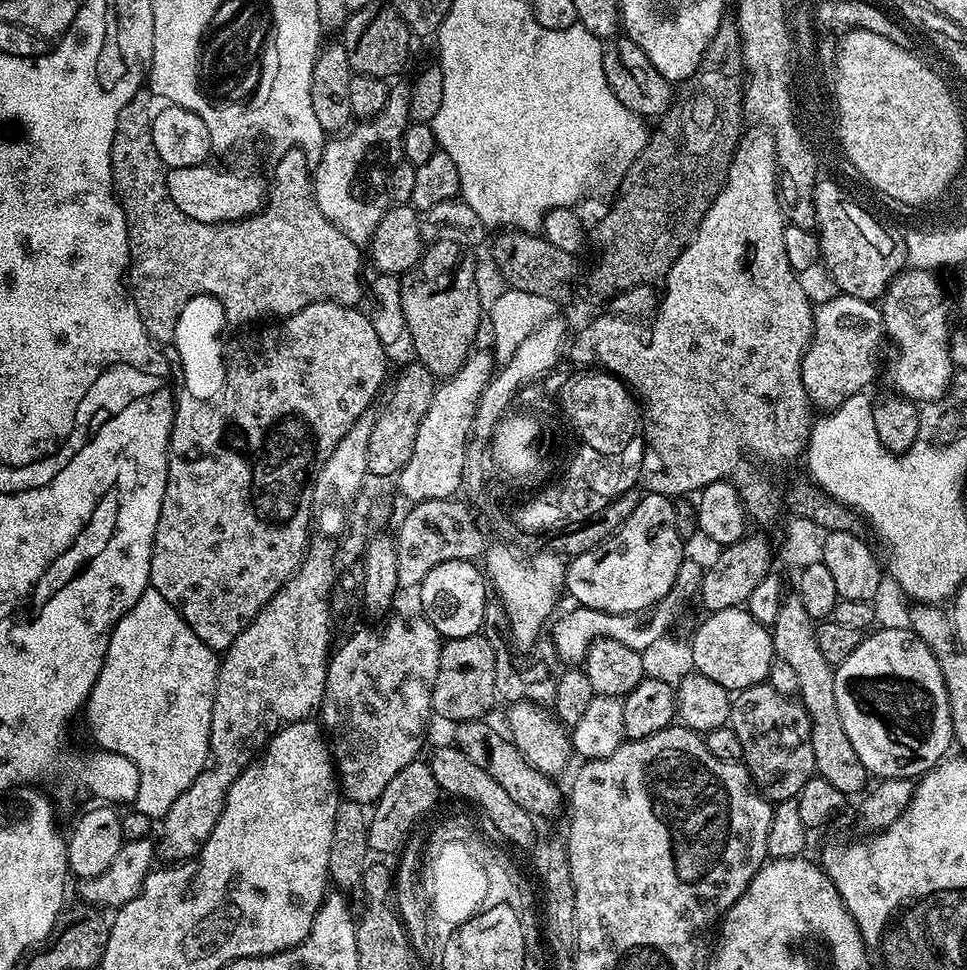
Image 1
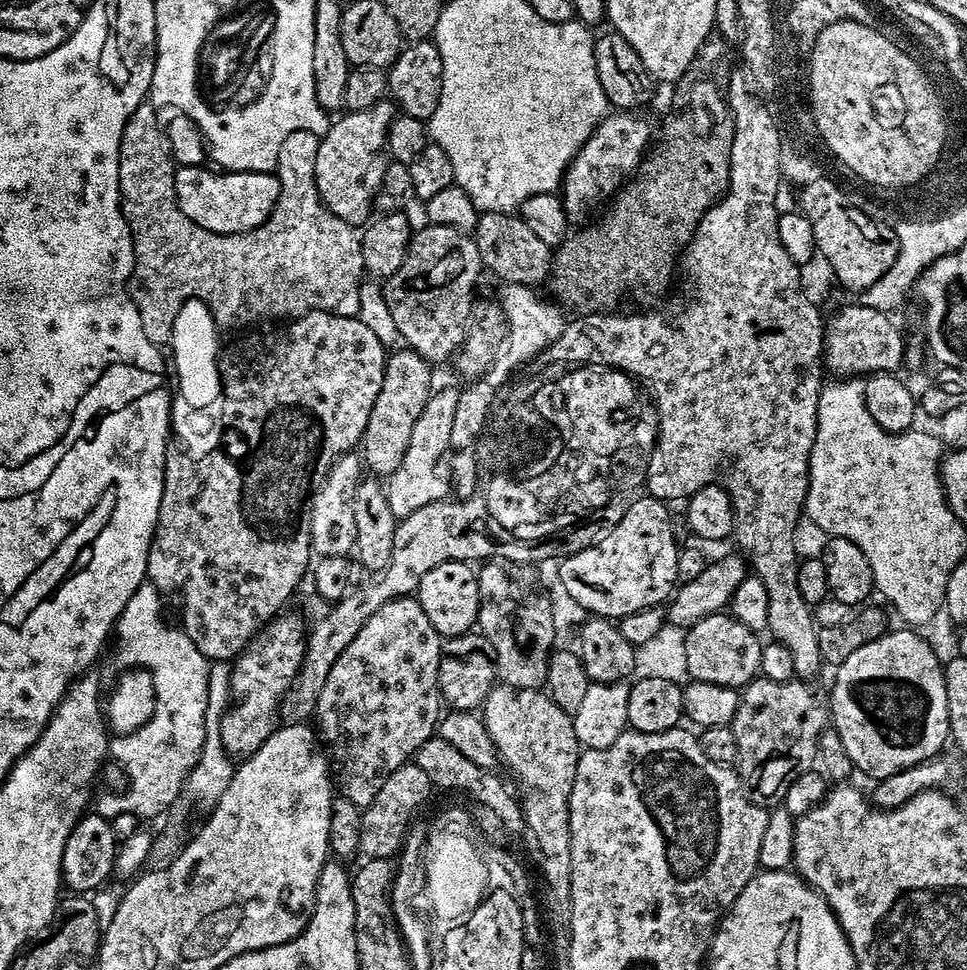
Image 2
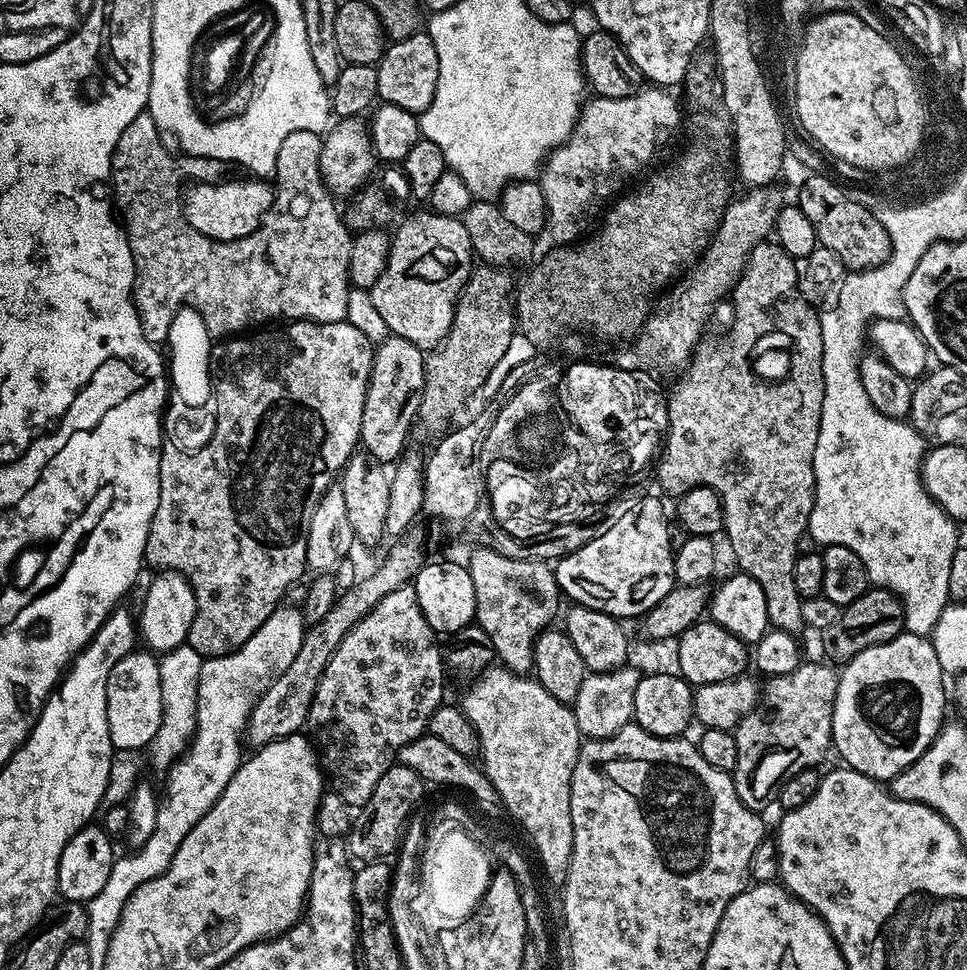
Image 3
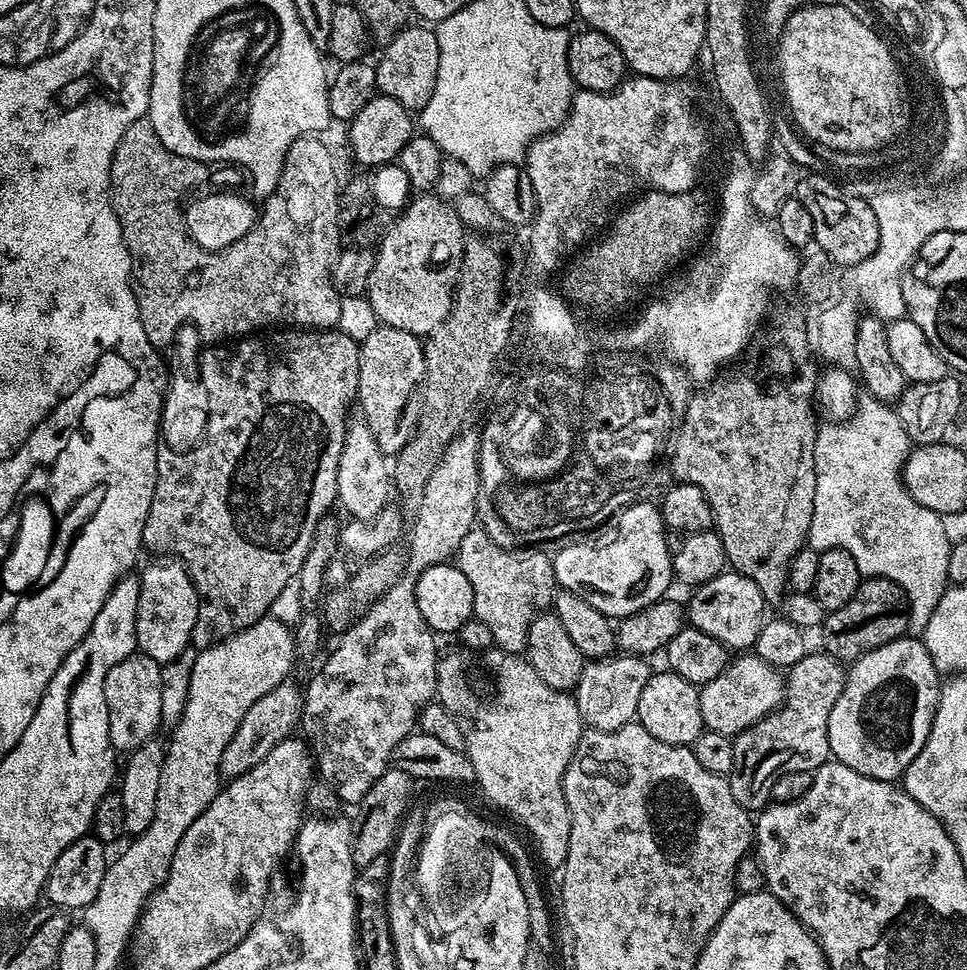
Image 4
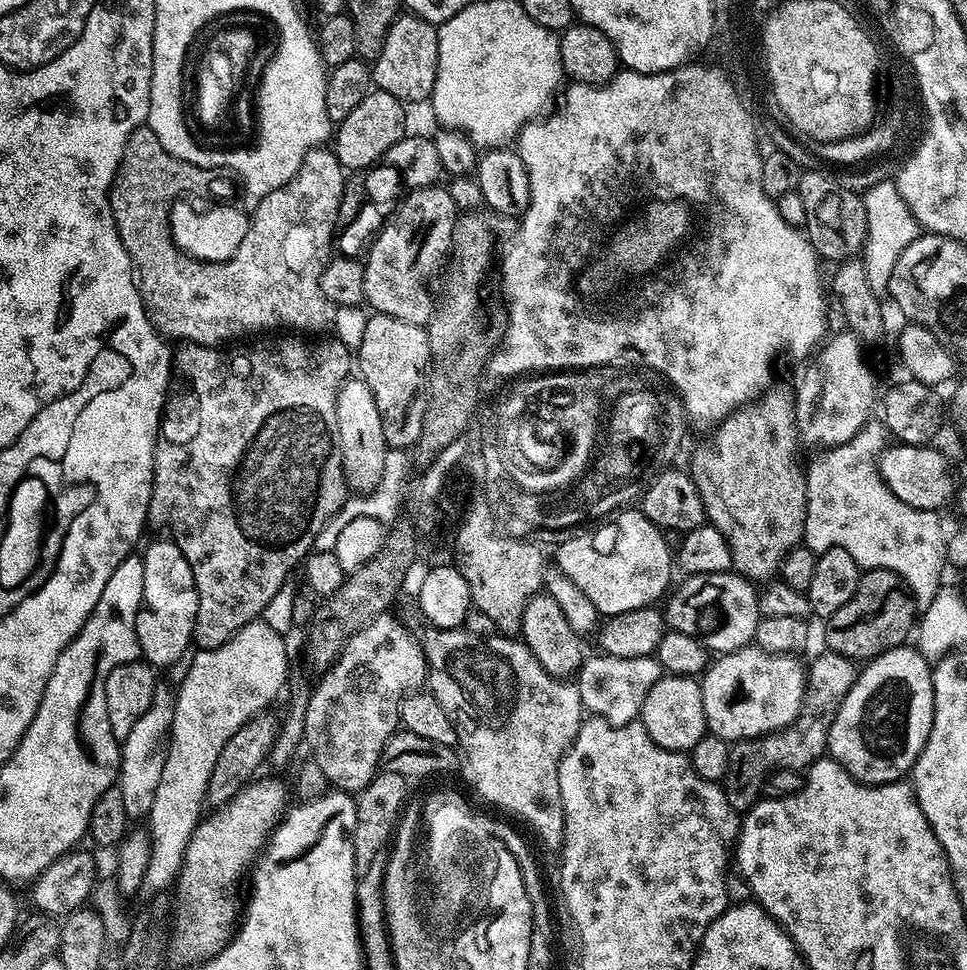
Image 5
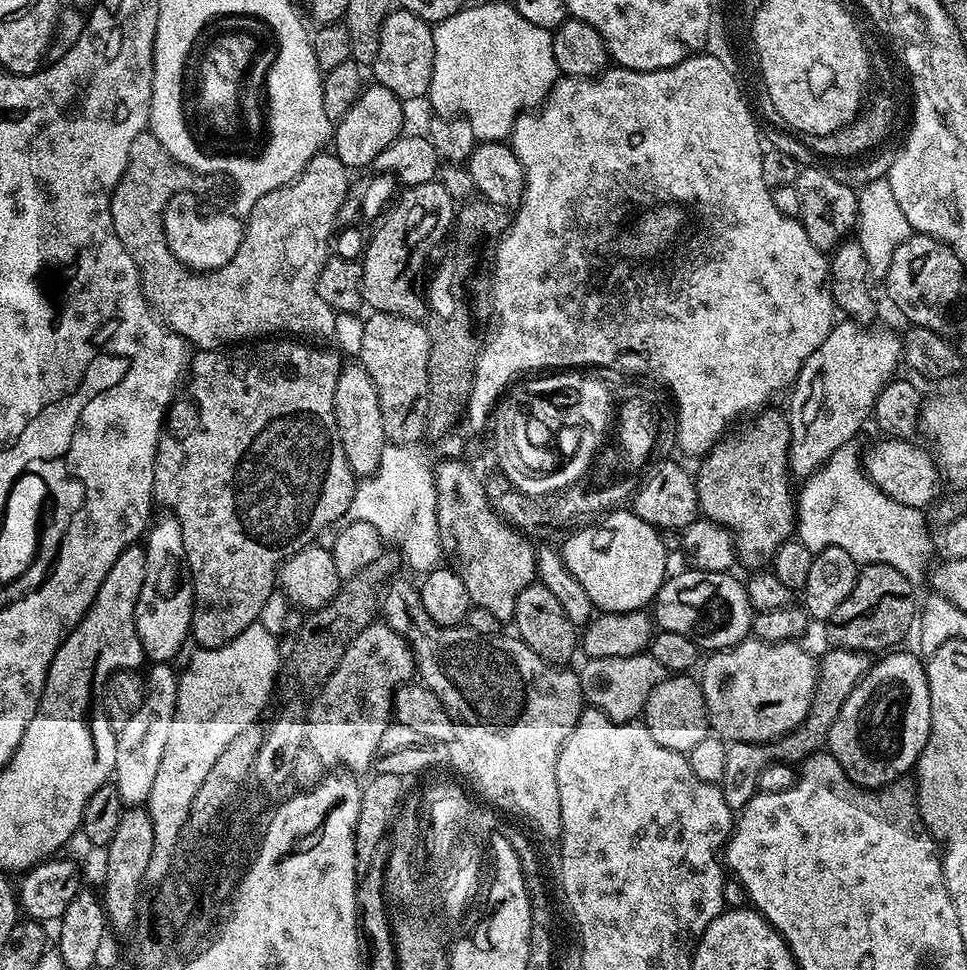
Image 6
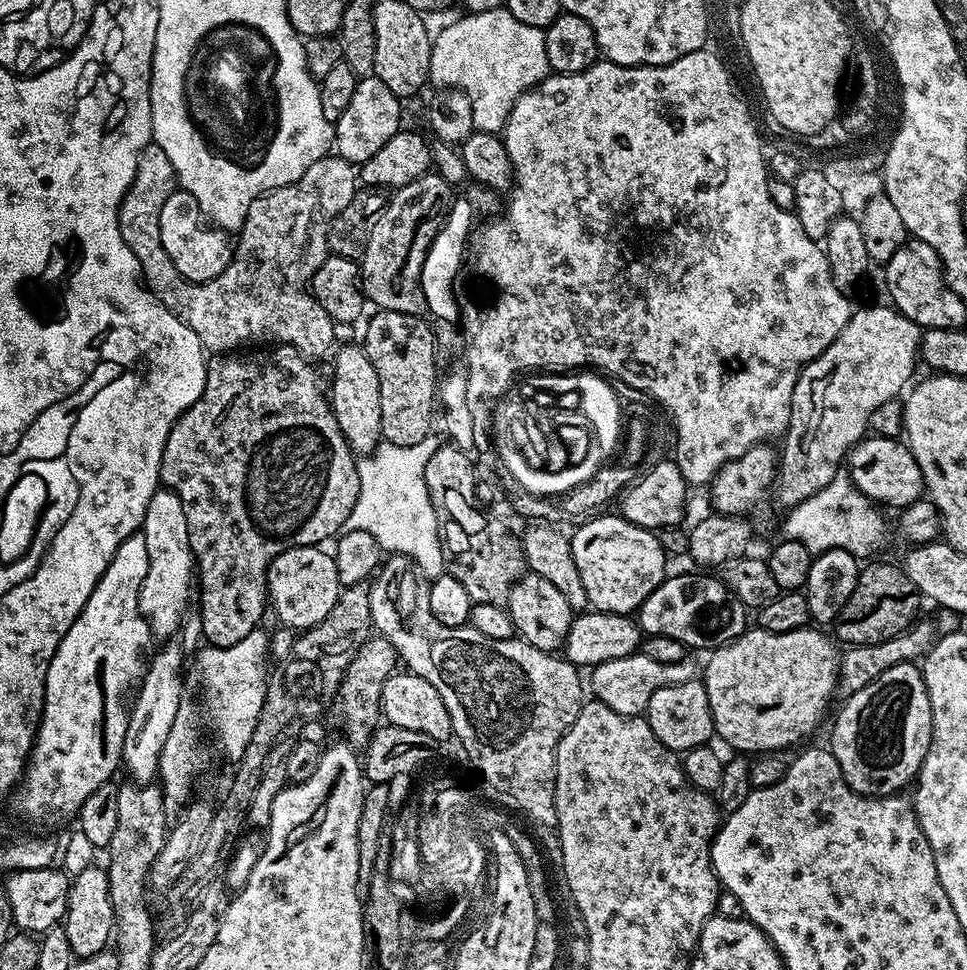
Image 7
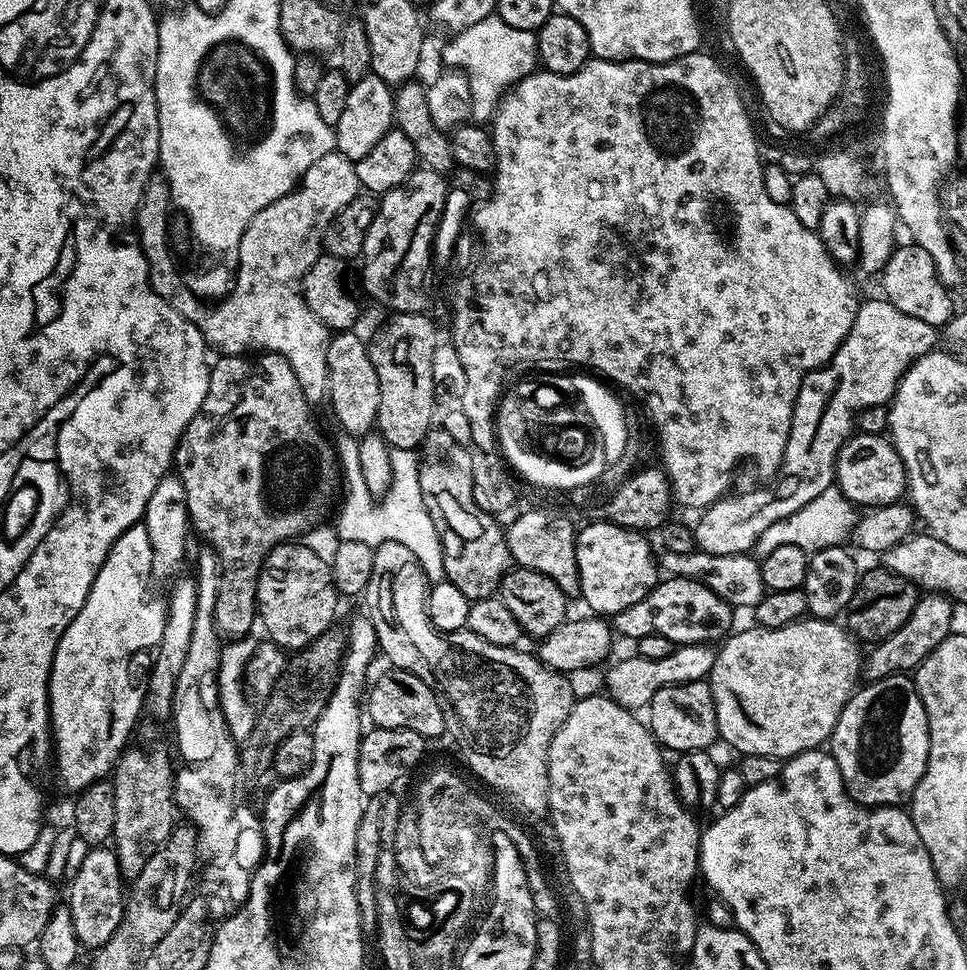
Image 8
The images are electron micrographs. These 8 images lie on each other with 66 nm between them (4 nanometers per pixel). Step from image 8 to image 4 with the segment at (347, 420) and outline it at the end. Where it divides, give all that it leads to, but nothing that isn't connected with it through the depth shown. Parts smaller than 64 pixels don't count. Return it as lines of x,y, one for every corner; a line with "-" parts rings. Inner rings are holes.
353,419
344,435
342,454
338,458
336,499
339,507
344,507
352,515
349,517
357,521
370,522
383,508
389,507
388,495
391,497
393,492
389,457
378,446
374,434
370,434
370,426
363,419

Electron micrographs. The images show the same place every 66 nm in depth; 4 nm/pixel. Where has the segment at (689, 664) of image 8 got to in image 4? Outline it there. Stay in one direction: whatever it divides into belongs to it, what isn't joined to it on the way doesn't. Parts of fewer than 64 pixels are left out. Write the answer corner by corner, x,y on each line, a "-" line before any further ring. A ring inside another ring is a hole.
613,654
602,660
585,663
582,678
574,690
580,717
589,729
613,732
636,720
638,698
650,675
649,661
643,656

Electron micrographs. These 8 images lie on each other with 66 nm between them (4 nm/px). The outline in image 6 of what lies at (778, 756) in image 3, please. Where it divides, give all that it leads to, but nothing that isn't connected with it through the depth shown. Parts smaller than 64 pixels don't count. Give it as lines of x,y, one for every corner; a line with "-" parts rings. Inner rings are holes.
845,648
827,649
824,660
818,664
818,679
816,681
816,692
812,695
812,705
799,728
781,736
766,744
728,744
726,750
726,766
718,785
721,794
726,798
726,806
733,810
745,808
750,798
755,796
760,783
762,770
766,770
768,764
782,763
793,766
799,765
808,759
813,752
819,752
825,747
830,730
852,691
858,687
870,667
870,660
863,652
851,652

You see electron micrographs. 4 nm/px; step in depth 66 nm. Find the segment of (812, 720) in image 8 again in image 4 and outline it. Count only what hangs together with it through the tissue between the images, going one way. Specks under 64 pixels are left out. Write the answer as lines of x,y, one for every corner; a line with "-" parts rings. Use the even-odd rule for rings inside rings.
740,654
733,659
718,678
700,688
702,722
705,729
718,734
735,737
746,731
751,724
756,724
763,716
775,712
784,702
785,677
781,669
762,662
754,654

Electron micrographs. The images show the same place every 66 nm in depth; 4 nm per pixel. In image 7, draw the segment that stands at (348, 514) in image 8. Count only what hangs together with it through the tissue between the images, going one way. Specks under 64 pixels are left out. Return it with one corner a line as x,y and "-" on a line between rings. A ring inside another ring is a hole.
433,432
411,446
399,446
383,439
369,456
359,457
356,463
359,474
358,500
349,518
346,518
343,531
364,530
375,538
381,551
392,554
392,544
400,544
400,536
408,536
404,516
412,516
412,508
416,508
416,516
424,516
424,512
433,506
426,486
426,465
443,443
443,435

